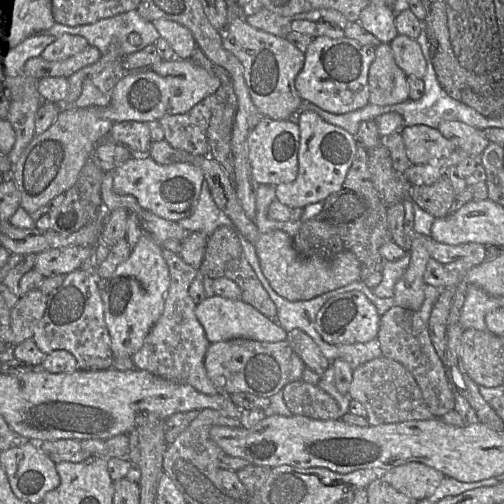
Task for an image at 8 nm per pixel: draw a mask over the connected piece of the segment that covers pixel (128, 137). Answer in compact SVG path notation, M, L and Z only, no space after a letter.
M115 122L111 128L109 139L126 146L134 155L148 155L152 138L146 122Z

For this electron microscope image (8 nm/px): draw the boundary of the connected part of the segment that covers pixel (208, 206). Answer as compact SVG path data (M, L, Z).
M205 180L192 213L177 223L190 232L201 232L206 236L210 236L220 226L236 229L232 221L215 204Z

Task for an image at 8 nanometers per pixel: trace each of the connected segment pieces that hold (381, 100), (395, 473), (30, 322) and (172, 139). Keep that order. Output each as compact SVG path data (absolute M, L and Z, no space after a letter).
M378 44L368 73L369 104L388 106L409 100L407 78L396 64L390 45Z
M408 462L384 472L382 479L417 501L431 496L445 475L421 462Z
M36 289L22 296L11 309L10 326L14 333L13 345L33 337L35 327L44 316L47 300L48 295Z
M211 94L183 114L166 115L159 122L165 140L175 149L193 155L209 156L207 129L216 105L216 95Z

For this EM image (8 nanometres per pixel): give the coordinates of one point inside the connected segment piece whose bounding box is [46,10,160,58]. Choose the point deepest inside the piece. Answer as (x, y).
(116, 29)

